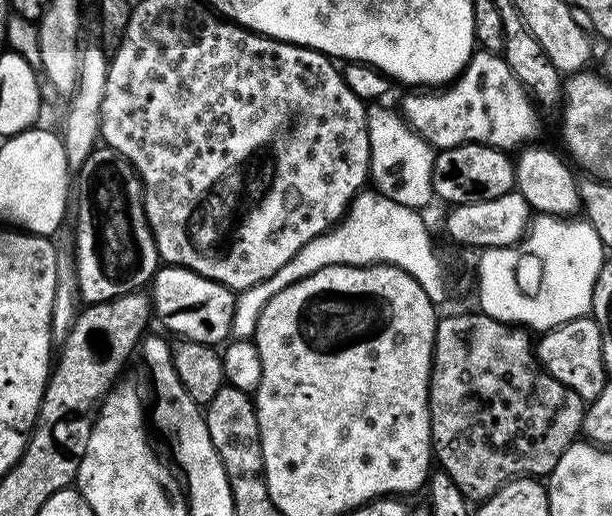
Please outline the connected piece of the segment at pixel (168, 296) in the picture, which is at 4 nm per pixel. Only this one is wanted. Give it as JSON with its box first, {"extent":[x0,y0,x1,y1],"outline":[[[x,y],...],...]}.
{"extent":[150,265,236,345],"outline":[[[164,265],[152,279],[150,298],[155,318],[160,318],[161,325],[165,327],[163,330],[173,331],[173,336],[220,345],[232,335],[236,295],[218,281],[202,277],[185,267]]]}

